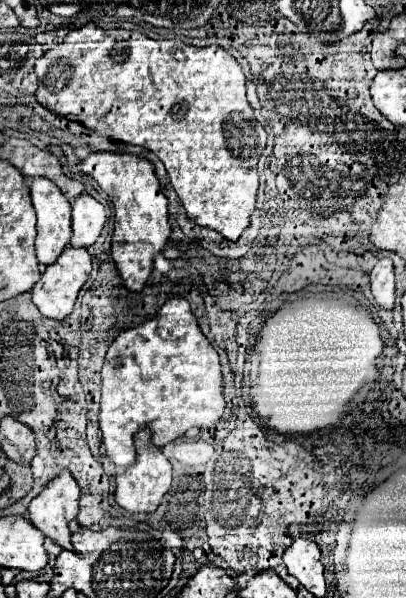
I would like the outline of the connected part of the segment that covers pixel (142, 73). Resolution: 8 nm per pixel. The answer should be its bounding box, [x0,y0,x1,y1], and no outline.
[35,22,267,242]

